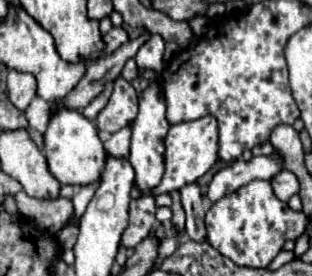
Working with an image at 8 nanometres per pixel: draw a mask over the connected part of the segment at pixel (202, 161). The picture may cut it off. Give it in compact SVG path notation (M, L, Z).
M204 116L200 120L192 120L192 122L182 122L182 124L176 124L170 128L166 140L164 140L164 146L166 146L166 152L164 152L164 166L166 166L166 172L162 176L162 182L144 192L138 188L138 184L134 184L132 188L132 198L140 198L140 196L160 196L160 194L170 194L172 190L180 190L182 186L186 184L192 184L196 182L200 176L204 176L212 164L218 160L218 124L212 116Z

